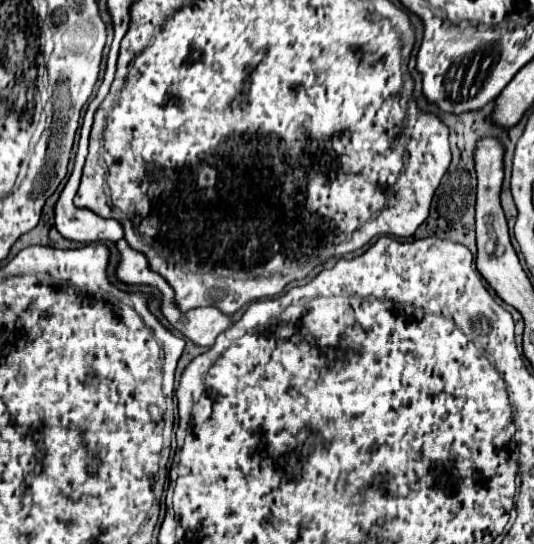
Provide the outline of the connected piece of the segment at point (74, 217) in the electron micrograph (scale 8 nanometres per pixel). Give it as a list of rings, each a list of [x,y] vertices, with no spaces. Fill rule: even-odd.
[[[82,151],[76,153],[76,167],[66,181],[56,205],[54,205],[54,221],[56,229],[64,239],[76,241],[76,243],[92,243],[92,241],[112,241],[116,243],[122,239],[122,225],[116,219],[102,219],[94,215],[90,209],[80,209],[72,203],[78,183],[80,183],[80,169],[84,163]]]

